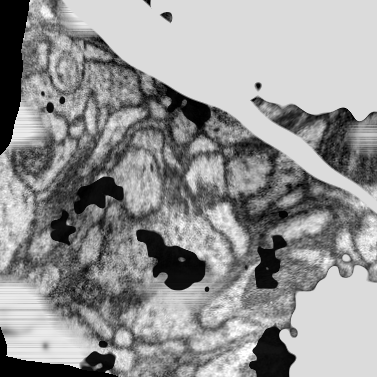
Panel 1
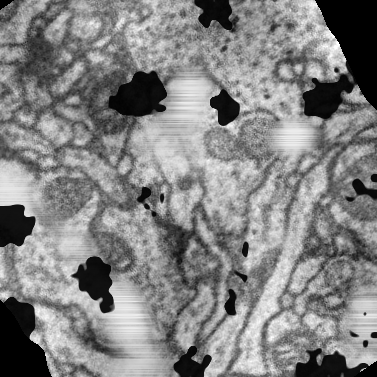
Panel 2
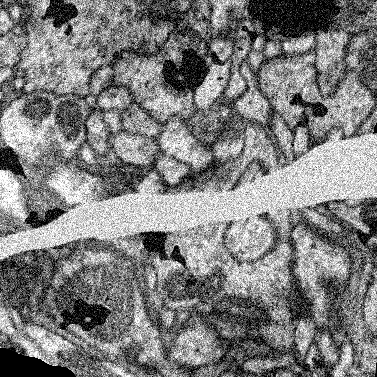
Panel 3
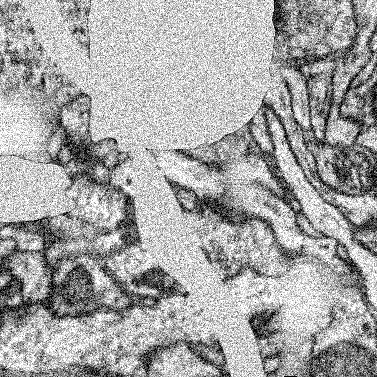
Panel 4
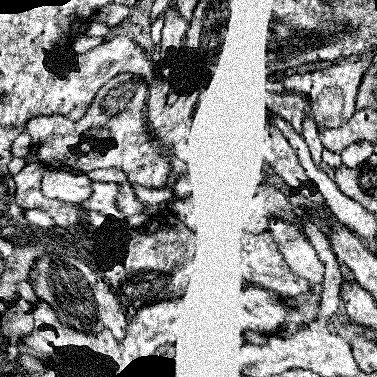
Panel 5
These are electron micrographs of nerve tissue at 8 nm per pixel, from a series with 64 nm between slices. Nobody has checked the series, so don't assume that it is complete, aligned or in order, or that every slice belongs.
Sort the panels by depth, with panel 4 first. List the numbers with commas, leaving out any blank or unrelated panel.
4, 2, 5, 1, 3

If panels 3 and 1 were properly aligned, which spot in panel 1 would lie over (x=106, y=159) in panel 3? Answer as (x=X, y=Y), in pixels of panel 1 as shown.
(x=277, y=193)

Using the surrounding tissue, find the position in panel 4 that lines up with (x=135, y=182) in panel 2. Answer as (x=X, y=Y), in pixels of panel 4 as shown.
(x=104, y=224)

